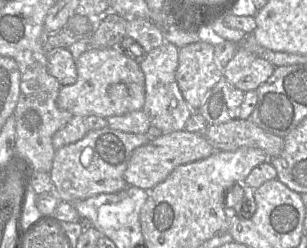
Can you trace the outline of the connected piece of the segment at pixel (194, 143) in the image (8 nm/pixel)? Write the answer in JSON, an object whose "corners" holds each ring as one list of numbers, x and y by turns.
{"corners":[[180,130,163,134,133,151,124,173,124,179,129,186,151,190,163,182,176,167,203,160,211,156,215,151,202,132]]}

